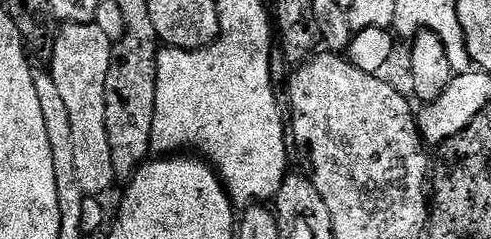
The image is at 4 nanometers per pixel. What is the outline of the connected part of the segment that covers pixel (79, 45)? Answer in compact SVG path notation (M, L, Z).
M94 22L60 25L49 72L61 91L73 131L73 160L77 160L77 180L84 195L103 196L117 182L109 132L105 128L105 76L109 76L113 43Z

